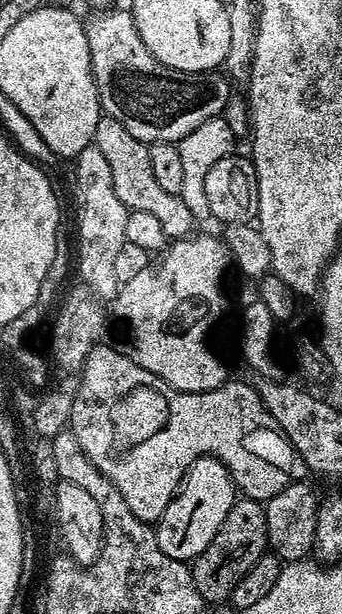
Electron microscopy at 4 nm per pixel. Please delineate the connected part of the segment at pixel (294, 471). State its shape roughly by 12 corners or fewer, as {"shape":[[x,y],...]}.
{"shape":[[108,343],[75,389],[69,431],[114,459],[112,408],[163,393],[173,457],[215,457],[265,503],[305,466],[254,384],[186,393]]}

